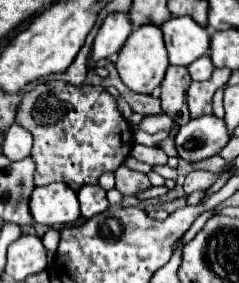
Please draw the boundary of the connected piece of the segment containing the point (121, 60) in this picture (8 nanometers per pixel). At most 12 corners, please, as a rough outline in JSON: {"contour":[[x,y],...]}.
{"contour":[[136,27],[116,69],[136,93],[152,93],[168,69],[162,29]]}

